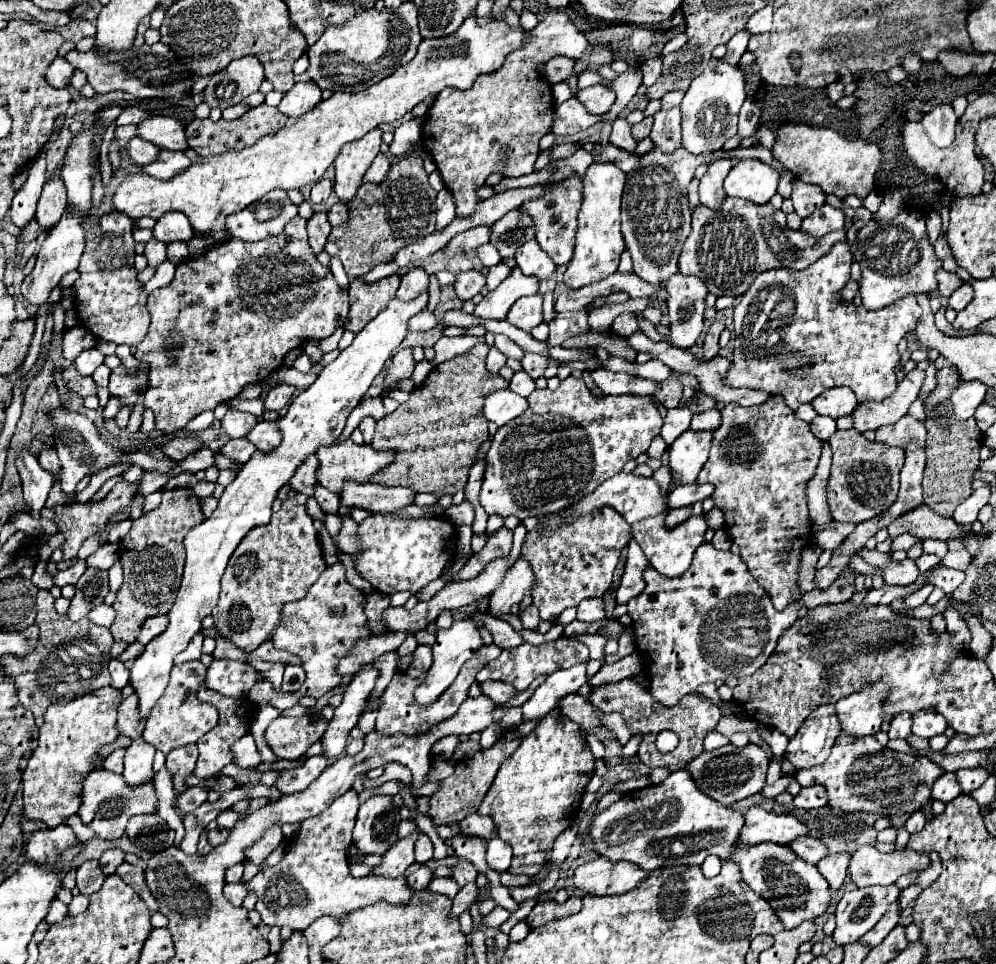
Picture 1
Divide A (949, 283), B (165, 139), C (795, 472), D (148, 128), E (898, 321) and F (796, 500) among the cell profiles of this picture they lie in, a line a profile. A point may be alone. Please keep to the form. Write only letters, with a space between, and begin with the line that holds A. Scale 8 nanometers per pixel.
A
B D
C F
E

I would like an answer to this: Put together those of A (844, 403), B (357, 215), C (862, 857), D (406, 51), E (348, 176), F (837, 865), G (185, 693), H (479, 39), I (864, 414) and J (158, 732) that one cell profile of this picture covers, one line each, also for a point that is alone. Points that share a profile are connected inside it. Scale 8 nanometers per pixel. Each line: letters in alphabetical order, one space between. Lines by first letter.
A
B
C
D
E
F
G J
H
I

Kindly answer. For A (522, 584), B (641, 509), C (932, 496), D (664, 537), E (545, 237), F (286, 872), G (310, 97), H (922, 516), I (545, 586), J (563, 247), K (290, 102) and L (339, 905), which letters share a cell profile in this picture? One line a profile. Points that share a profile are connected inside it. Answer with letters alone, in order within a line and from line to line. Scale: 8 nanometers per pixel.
A
B
C
D
E J
F L
G K
H
I

